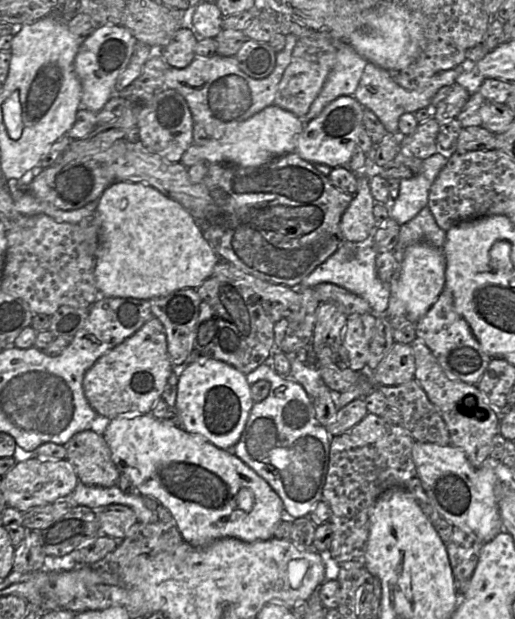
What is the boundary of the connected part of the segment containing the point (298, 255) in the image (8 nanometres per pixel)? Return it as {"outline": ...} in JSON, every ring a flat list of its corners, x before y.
{"outline":[[127,143,125,164,119,166,116,179,149,185,180,203,192,215,220,259,264,281,297,288,304,278,343,243,340,221,354,195,334,187,327,176,296,152,282,155,257,167,240,167,226,162,211,163,208,164,205,177,197,184,190,181,187,169,180,162,168,163,145,151,140,143]]}

